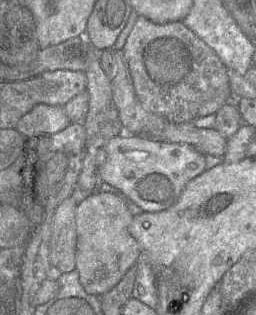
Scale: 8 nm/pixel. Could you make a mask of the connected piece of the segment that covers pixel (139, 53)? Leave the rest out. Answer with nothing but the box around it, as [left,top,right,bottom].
[122,16,236,123]

